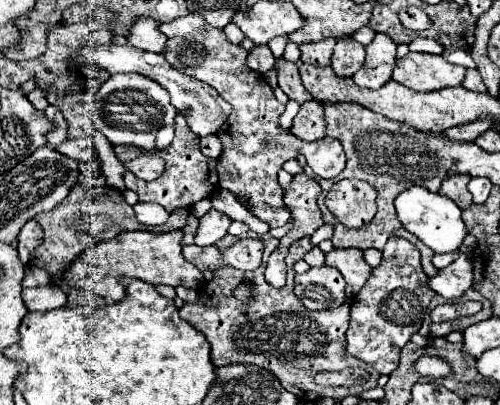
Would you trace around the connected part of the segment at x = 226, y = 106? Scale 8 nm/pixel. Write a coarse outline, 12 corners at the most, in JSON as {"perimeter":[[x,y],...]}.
{"perimeter":[[85,46],[79,64],[137,72],[169,92],[199,138],[215,134],[231,104],[179,72],[163,54]]}

